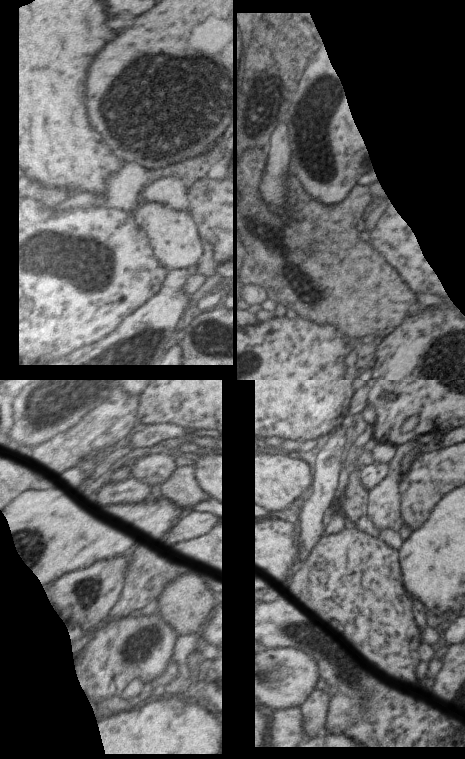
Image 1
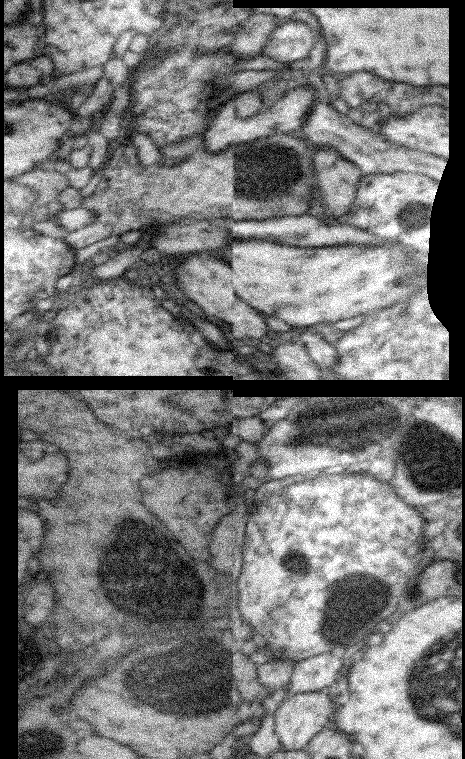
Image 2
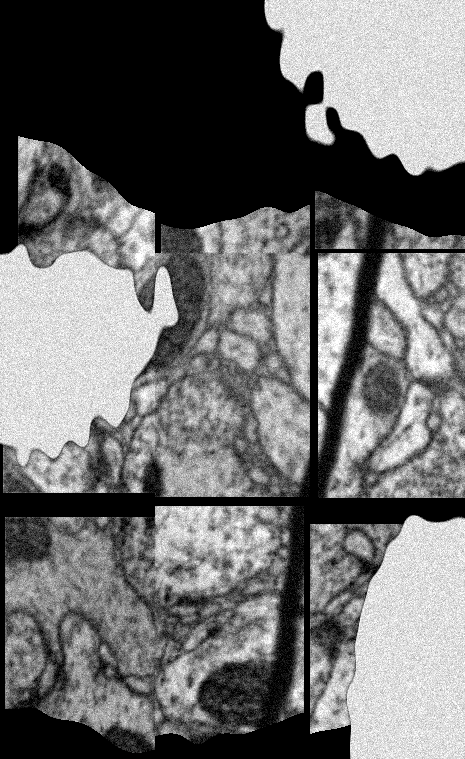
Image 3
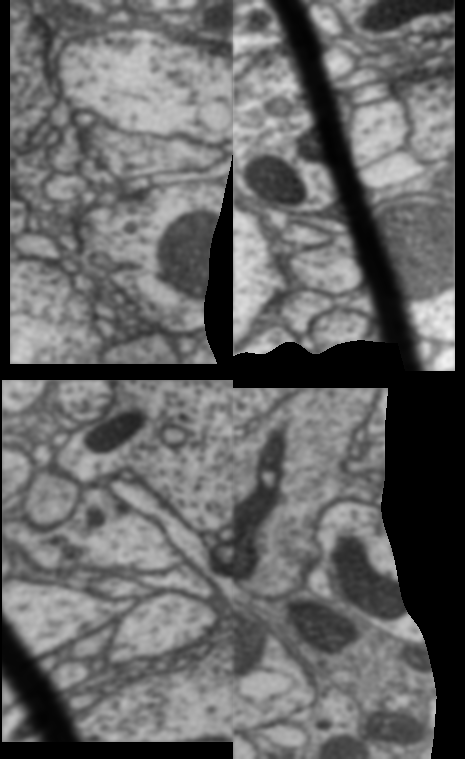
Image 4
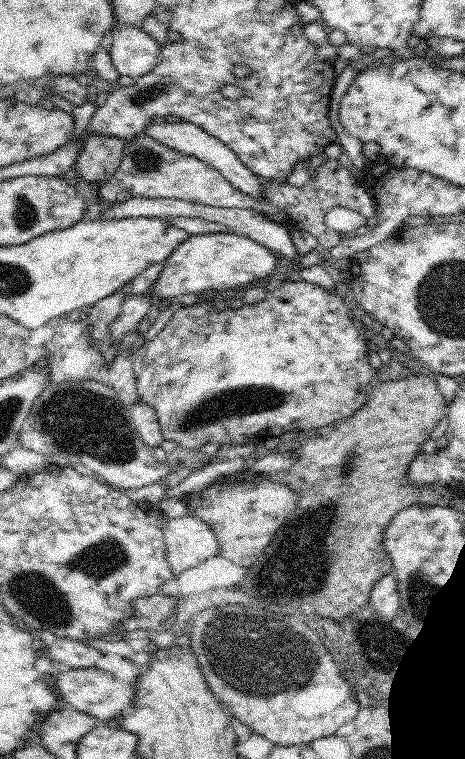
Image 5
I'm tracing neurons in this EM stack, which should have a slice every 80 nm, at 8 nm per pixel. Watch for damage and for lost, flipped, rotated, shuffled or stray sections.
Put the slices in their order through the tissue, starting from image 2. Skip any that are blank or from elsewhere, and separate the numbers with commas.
2, 3, 5, 4, 1

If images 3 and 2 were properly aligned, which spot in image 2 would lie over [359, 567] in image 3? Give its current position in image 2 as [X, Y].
[123, 156]

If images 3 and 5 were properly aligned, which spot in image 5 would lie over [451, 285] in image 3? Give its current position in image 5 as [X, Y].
[46, 108]

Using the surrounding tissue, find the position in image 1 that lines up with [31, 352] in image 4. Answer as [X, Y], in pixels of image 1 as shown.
[285, 366]

